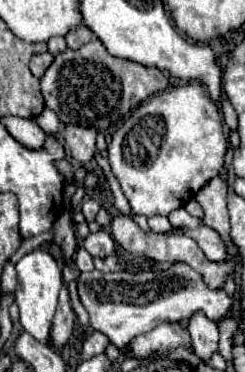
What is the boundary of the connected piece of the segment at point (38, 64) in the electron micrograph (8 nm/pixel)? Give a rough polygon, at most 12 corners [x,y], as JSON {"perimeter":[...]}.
{"perimeter":[[39,53],[31,59],[29,67],[35,77],[49,69],[53,55]]}

